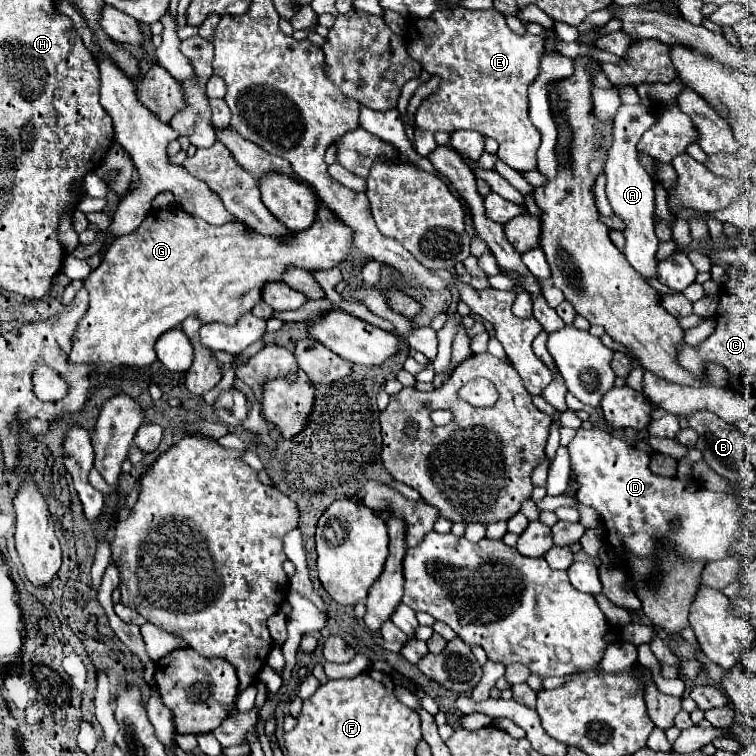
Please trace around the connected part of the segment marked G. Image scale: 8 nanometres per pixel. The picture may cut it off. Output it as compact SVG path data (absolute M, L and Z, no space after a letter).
M323 203L319 205L309 229L303 229L301 233L291 231L283 241L277 237L265 237L235 217L217 227L185 213L181 207L151 211L139 229L129 235L121 235L111 243L101 265L85 279L85 289L89 291L91 301L89 311L79 321L69 361L93 363L99 373L111 373L117 365L151 365L157 359L157 339L165 331L181 325L185 317L199 315L203 323L223 321L227 325L235 325L239 317L251 313L251 309L261 303L263 285L269 281L281 281L287 267L307 271L331 269L351 257L351 247L353 229L339 221L339 217Z

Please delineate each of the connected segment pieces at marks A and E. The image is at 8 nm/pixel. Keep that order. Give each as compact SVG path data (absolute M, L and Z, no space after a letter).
M621 105L615 115L615 127L613 135L615 141L609 149L609 159L605 163L605 177L607 177L607 199L615 211L625 221L625 257L631 263L631 267L643 277L643 279L657 279L657 245L659 239L653 229L653 213L655 213L655 191L653 181L641 167L637 159L637 143L641 135L655 123L653 109L645 105Z
M465 7L445 9L441 13L433 13L431 17L419 21L409 21L405 29L405 45L407 53L421 63L421 67L437 75L437 69L443 75L443 81L435 93L431 93L415 115L415 151L421 157L429 157L437 147L433 135L437 131L457 131L471 129L481 133L483 137L491 137L499 143L499 159L507 163L515 171L533 171L537 167L537 149L541 143L541 135L533 129L533 123L527 115L527 87L539 73L539 57L543 49L543 39L537 35L519 37L509 31L505 17L497 9L487 11L471 11Z

